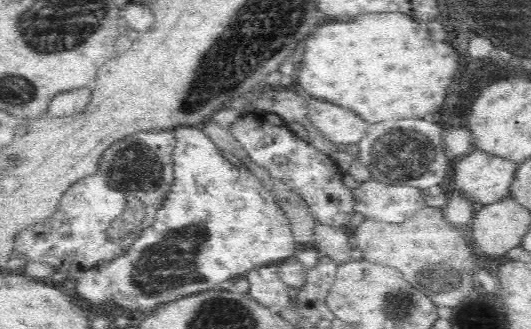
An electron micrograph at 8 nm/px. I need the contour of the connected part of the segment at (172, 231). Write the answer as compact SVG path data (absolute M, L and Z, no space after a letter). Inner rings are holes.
M185 125L174 128L173 132L176 139L176 145L172 155L174 161L174 182L171 184L161 207L155 213L153 225L147 227L147 229L138 230L135 233L132 237L132 247L122 257L85 270L76 278L77 292L83 299L87 299L91 303L113 303L113 305L118 305L125 312L151 313L158 308L159 304L166 304L167 302L183 298L185 295L193 295L193 293L201 293L201 291L213 289L213 285L217 285L221 281L229 281L235 278L235 276L243 277L251 269L259 266L280 263L283 260L292 258L295 253L299 253L299 250L301 250L302 246L292 233L292 227L285 212L276 204L271 192L262 185L259 177L255 176L243 165L235 166L231 164L230 160L223 158L219 152L219 147L209 137L206 137L206 132L202 126Z

